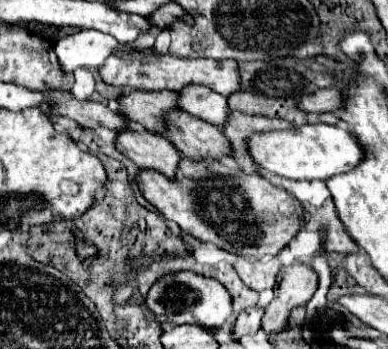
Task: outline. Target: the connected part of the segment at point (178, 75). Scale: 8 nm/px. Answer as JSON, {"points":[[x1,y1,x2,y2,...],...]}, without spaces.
{"points":[[171,54,153,56,149,60,123,60,119,56,111,56,111,60,105,60,105,64,99,68,99,76,105,84,131,88,131,90,173,90,177,92,183,88,183,84,203,84,211,88,217,94,229,96,239,88,239,76,237,76,237,62,233,60,211,60,211,58,177,58]]}

